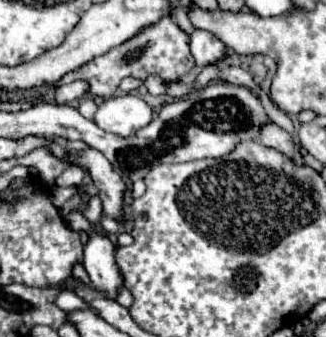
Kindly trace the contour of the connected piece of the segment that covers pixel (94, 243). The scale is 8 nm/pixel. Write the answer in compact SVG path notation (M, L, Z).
M93 231L89 233L89 241L85 245L85 259L83 259L85 271L89 273L93 285L111 299L115 299L117 289L123 287L123 279L117 269L113 249L115 247L107 235Z

